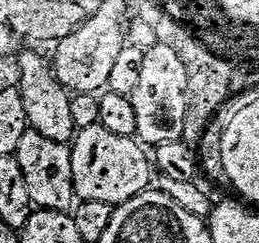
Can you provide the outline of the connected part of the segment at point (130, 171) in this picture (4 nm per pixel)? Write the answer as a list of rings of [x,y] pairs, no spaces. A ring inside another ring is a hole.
[[[99,123],[75,131],[70,157],[74,194],[78,200],[95,200],[117,206],[138,192],[145,192],[151,183],[152,164],[147,149],[134,136],[112,134],[112,130]]]

